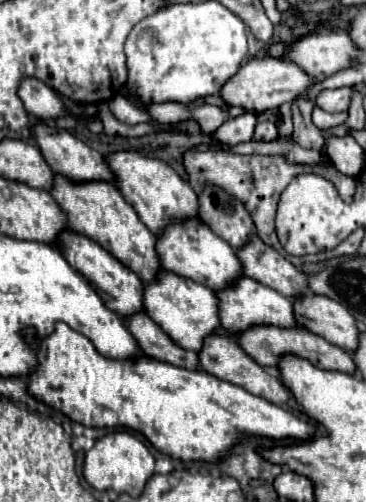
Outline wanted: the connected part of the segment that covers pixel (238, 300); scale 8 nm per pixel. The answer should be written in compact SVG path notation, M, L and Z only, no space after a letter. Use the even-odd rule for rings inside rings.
M243 276L241 280L237 280L237 284L229 286L227 290L219 292L219 302L221 302L221 326L227 334L241 334L245 330L249 330L251 326L299 326L299 322L295 320L293 314L293 300L277 294L275 290L261 286L259 282Z

